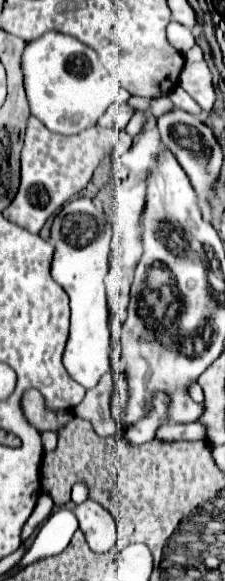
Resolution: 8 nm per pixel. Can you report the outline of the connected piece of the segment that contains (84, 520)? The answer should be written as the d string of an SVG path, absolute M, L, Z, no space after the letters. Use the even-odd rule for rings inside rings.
M85 500L83 504L77 504L73 512L75 512L77 520L79 520L79 530L85 534L85 540L87 540L87 544L89 544L89 548L93 552L109 552L115 546L115 538L117 538L115 520L103 506L99 506L93 500Z

